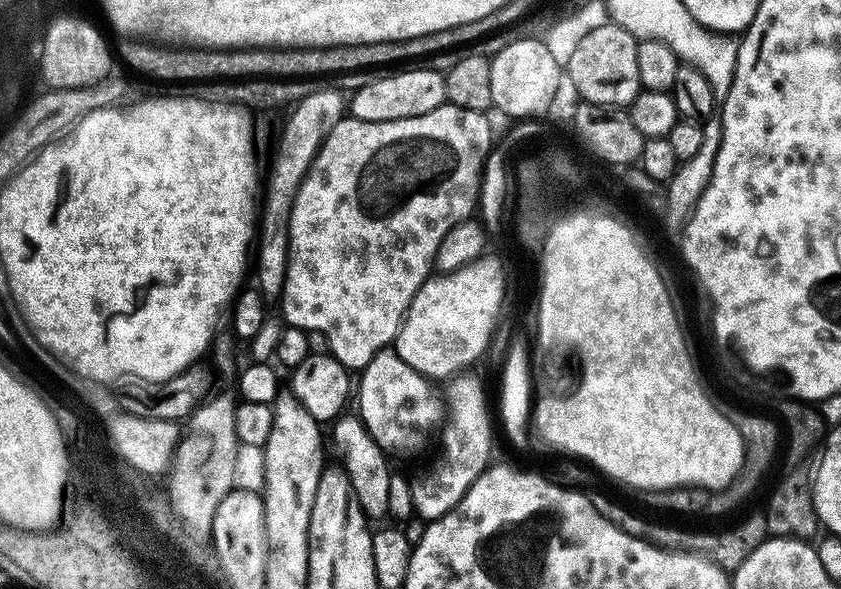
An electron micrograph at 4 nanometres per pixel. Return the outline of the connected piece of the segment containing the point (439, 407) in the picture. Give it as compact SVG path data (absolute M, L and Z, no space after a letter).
M390 348L380 351L361 371L358 415L371 437L385 452L418 449L426 430L438 425L446 413L443 399L434 396L431 383Z

